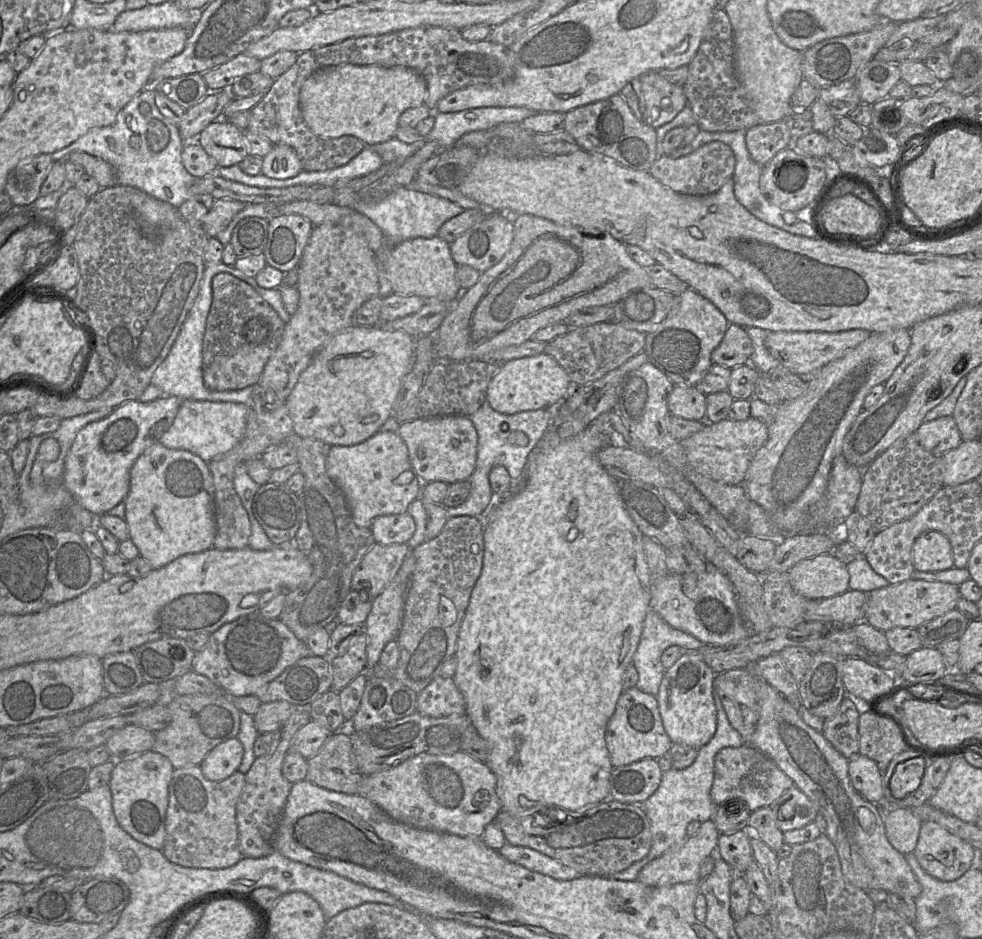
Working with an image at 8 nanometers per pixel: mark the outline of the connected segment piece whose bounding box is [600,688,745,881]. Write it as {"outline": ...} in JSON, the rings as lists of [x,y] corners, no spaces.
{"outline":[[[713,690],[713,697],[716,706],[717,712],[717,729],[713,736],[713,738],[703,747],[698,750],[697,757],[695,761],[683,770],[677,770],[671,768],[669,771],[664,772],[662,774],[662,779],[659,787],[657,790],[641,805],[643,810],[650,822],[651,826],[651,833],[652,833],[652,843],[650,847],[650,851],[648,854],[641,860],[633,863],[627,869],[615,873],[612,876],[600,876],[600,877],[611,877],[615,880],[621,881],[635,881],[637,880],[637,876],[642,868],[653,861],[654,859],[658,858],[662,854],[666,853],[672,848],[679,847],[682,845],[685,840],[687,839],[686,836],[686,828],[690,822],[698,821],[700,823],[704,823],[708,820],[711,820],[714,816],[715,812],[717,811],[718,807],[712,802],[710,798],[710,790],[714,780],[714,760],[716,754],[722,750],[723,748],[731,747],[731,748],[740,748],[745,743],[741,738],[740,734],[731,726],[730,722],[728,721],[726,712],[722,706],[722,703],[719,699],[719,695],[717,691]]]}

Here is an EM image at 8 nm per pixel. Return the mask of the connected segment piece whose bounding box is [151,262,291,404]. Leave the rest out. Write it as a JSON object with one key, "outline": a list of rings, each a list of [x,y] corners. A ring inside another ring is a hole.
{"outline":[[[223,262],[206,265],[203,277],[200,283],[199,294],[191,308],[186,320],[184,321],[181,330],[174,341],[168,356],[157,367],[152,379],[151,385],[154,385],[162,390],[164,396],[175,396],[182,400],[196,400],[196,401],[212,401],[212,402],[234,402],[249,404],[252,397],[252,392],[255,386],[248,386],[241,390],[231,391],[211,391],[208,390],[203,382],[202,375],[202,343],[205,333],[206,320],[212,304],[212,280],[219,273],[228,273],[232,276],[251,285],[260,296],[269,303],[277,312],[279,317],[287,323],[291,315],[287,313],[284,303],[282,301],[281,292],[279,288],[266,289],[258,285],[255,278],[246,276],[243,272],[236,269],[234,266],[228,266]]]}

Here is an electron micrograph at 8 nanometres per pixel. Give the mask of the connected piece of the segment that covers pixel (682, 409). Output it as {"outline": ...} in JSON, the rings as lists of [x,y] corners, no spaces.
{"outline":[[[674,385],[667,399],[671,415],[686,420],[706,419],[706,395],[697,387]]]}

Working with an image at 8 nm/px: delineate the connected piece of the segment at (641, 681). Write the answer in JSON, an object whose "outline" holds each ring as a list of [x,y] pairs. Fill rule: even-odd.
{"outline":[[[650,610],[645,617],[640,641],[633,656],[633,665],[638,672],[636,687],[641,692],[655,697],[658,694],[660,684],[666,671],[662,666],[661,656],[663,652],[671,646],[679,646],[684,650],[698,650],[705,645],[692,635],[671,627],[659,614]]]}

